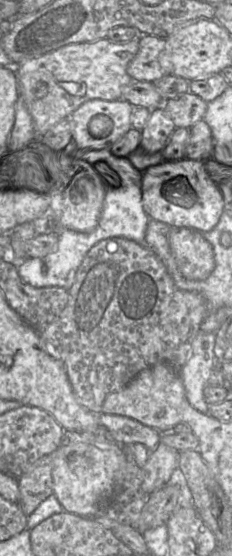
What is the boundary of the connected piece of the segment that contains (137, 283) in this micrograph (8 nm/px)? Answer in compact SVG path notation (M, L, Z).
M126 238L106 239L92 247L78 268L75 283L69 289L68 294L67 305L60 316L45 331L40 333L40 340L47 353L64 364L73 392L79 403L96 415L103 413L103 404L109 394L121 390L142 370L156 364L170 364L180 369L187 362L191 354L193 341L200 332L201 323L207 316L206 301L201 294L177 288L161 259L148 246Z

